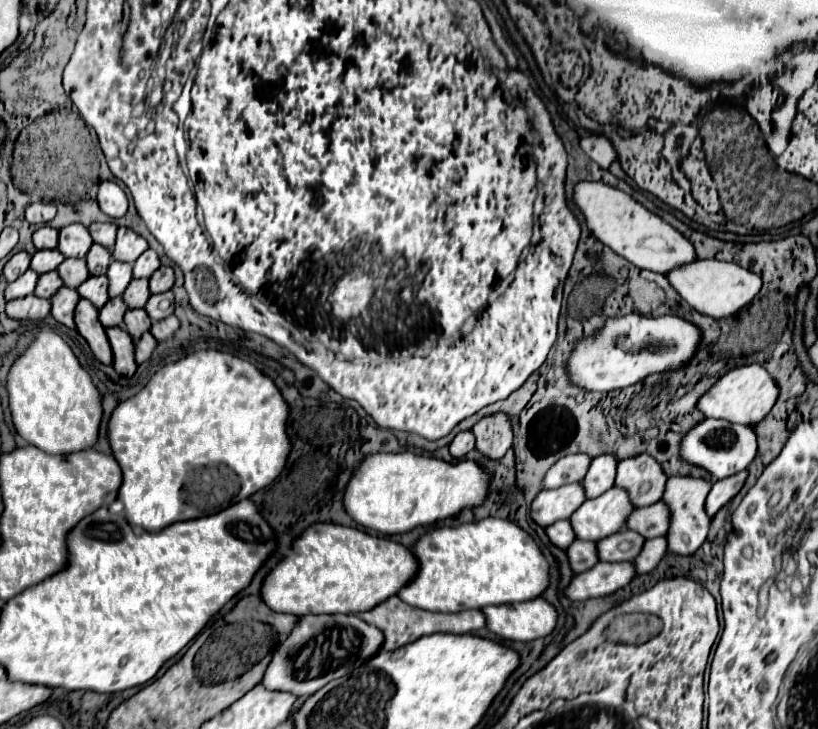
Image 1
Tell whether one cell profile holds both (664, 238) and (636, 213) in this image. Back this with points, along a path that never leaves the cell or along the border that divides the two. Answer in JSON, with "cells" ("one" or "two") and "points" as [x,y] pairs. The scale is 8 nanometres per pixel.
{"cells":"one","points":[[653,230]]}

